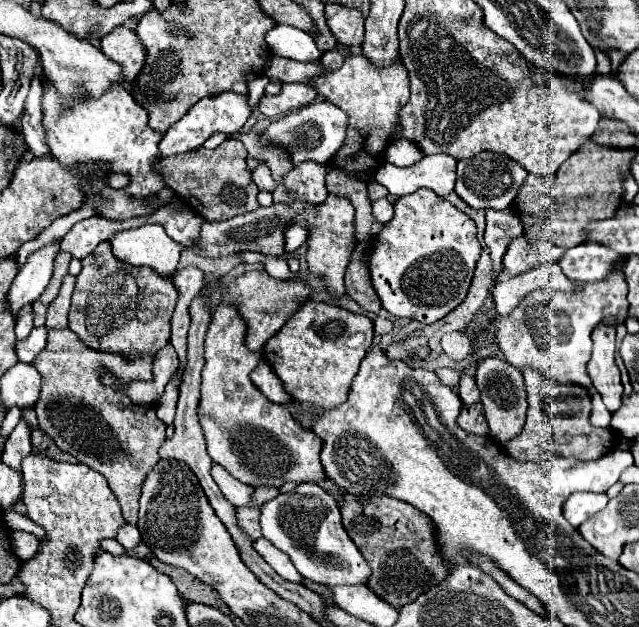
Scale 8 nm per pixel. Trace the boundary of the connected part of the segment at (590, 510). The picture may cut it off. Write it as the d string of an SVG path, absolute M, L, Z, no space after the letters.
M575 492L563 506L563 516L575 528L579 528L589 516L595 516L607 506L607 494L591 494L591 492Z

